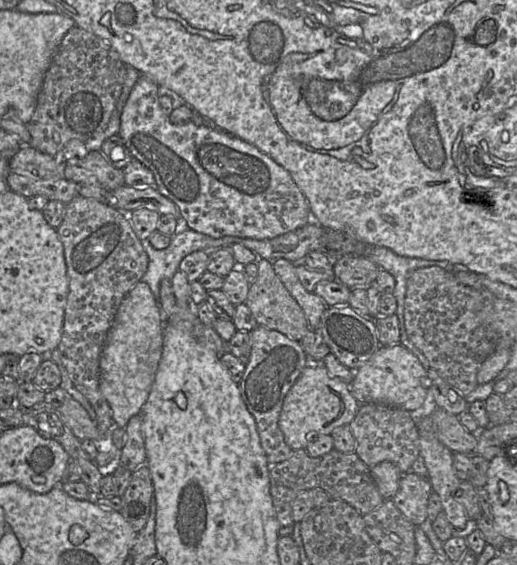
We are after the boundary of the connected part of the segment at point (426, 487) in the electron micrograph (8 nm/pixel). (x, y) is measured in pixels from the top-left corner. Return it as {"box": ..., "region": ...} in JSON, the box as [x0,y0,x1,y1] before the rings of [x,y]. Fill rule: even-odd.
{"box":[392,472,432,526],"region":[[[408,472],[402,475],[399,489],[392,500],[411,523],[420,526],[427,519],[431,492],[432,486],[428,477]]]}

